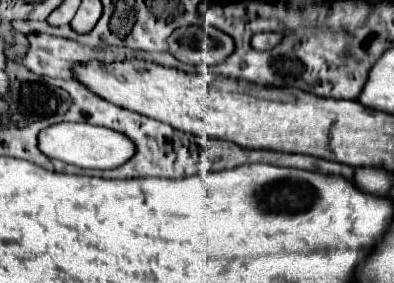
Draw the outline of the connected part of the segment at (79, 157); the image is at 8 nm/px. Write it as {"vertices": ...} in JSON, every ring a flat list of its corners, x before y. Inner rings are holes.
{"vertices":[[70,122,54,124,40,132,38,148,48,158,56,158,66,164,74,164,88,170,118,168,134,156,134,142,130,142,130,138,126,138,124,134,118,134,116,130,100,128,94,124,70,124]]}

